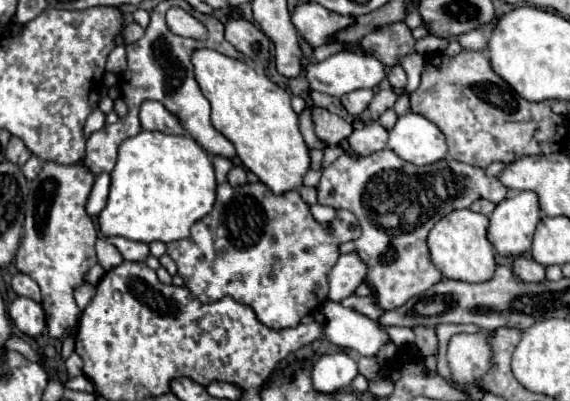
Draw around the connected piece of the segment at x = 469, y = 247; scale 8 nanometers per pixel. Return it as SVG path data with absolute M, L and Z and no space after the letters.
M469 208L453 210L451 214L443 216L429 232L427 246L431 252L431 262L435 268L451 280L463 282L485 282L495 272L495 248L487 240L487 226L489 218L485 214L477 214Z

